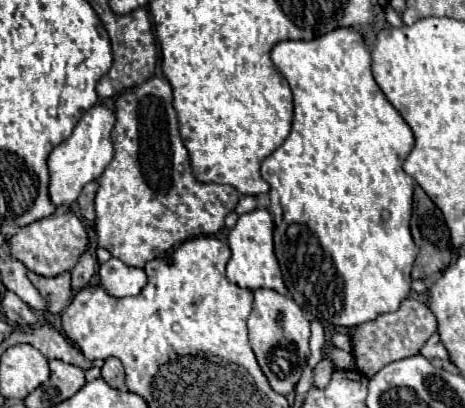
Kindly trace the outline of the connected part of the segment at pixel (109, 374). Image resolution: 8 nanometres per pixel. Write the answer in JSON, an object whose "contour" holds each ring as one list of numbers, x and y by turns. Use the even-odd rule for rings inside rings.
{"contour":[[108,357,108,359,104,361,102,379,104,379,110,387,114,387,114,389,120,389,120,391,126,389,126,383,124,383,124,369,122,369,122,363,120,363,116,357]]}

